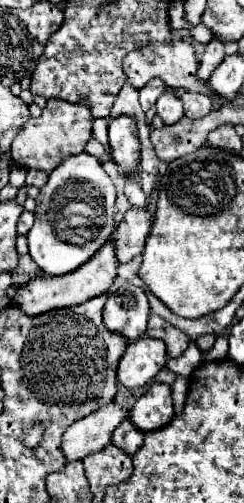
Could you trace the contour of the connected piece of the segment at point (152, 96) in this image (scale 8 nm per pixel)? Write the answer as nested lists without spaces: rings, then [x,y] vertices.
[[[152,79],[150,83],[146,83],[146,85],[140,89],[140,105],[144,107],[144,111],[156,103],[158,95],[160,95],[164,89],[166,89],[166,85],[164,85],[164,81],[160,81],[160,79]]]

